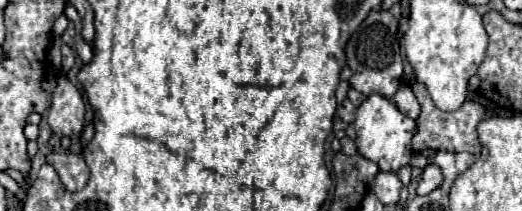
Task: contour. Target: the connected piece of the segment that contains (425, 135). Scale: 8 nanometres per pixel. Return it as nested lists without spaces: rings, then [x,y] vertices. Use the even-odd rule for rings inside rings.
[[[413,83],[415,97],[421,105],[421,115],[417,117],[417,135],[413,137],[413,151],[423,151],[423,149],[435,149],[435,151],[467,151],[467,153],[479,153],[481,145],[477,143],[477,125],[485,119],[485,109],[479,103],[465,101],[457,111],[441,111],[435,107],[433,99],[429,97],[425,85]]]

